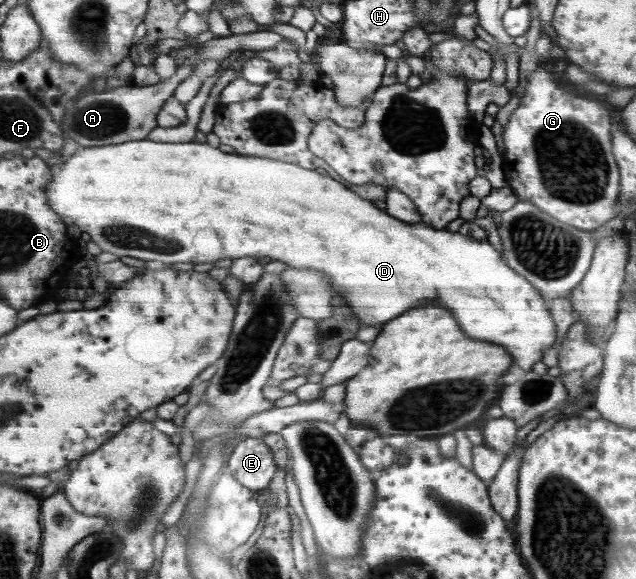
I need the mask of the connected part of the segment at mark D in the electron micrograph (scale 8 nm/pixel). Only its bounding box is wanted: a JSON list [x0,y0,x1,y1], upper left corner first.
[46,138,554,371]

